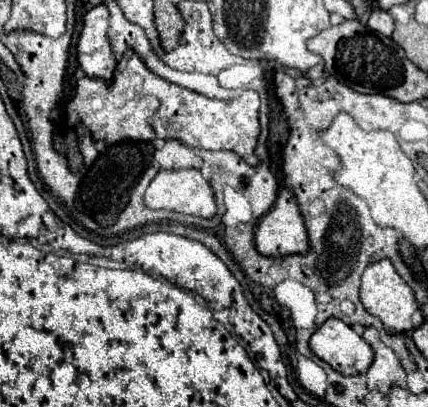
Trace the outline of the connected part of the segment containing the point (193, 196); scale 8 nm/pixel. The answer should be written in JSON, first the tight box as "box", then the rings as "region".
{"box":[144,169,216,219],"region":[[[180,169],[180,171],[158,171],[144,193],[144,205],[148,209],[166,209],[188,213],[204,219],[212,219],[216,215],[216,199],[210,183],[202,177],[198,169]]]}

